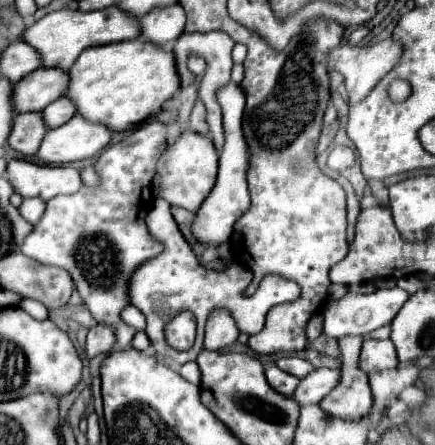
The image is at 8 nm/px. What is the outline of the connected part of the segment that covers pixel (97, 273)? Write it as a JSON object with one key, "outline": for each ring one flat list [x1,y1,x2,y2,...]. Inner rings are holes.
{"outline":[[153,119,145,121,123,141,105,147,95,163,99,183,95,187,81,187,75,195,61,195,47,201,43,217,21,245,21,251,41,265,55,265,69,271,93,319,113,327,117,349,127,349,135,335,135,329,121,319,121,311,129,305,129,277,139,265,163,251,163,243,149,235,145,215,153,203,151,181,167,141,167,125],[99,235,109,239,109,247,103,245]]}

